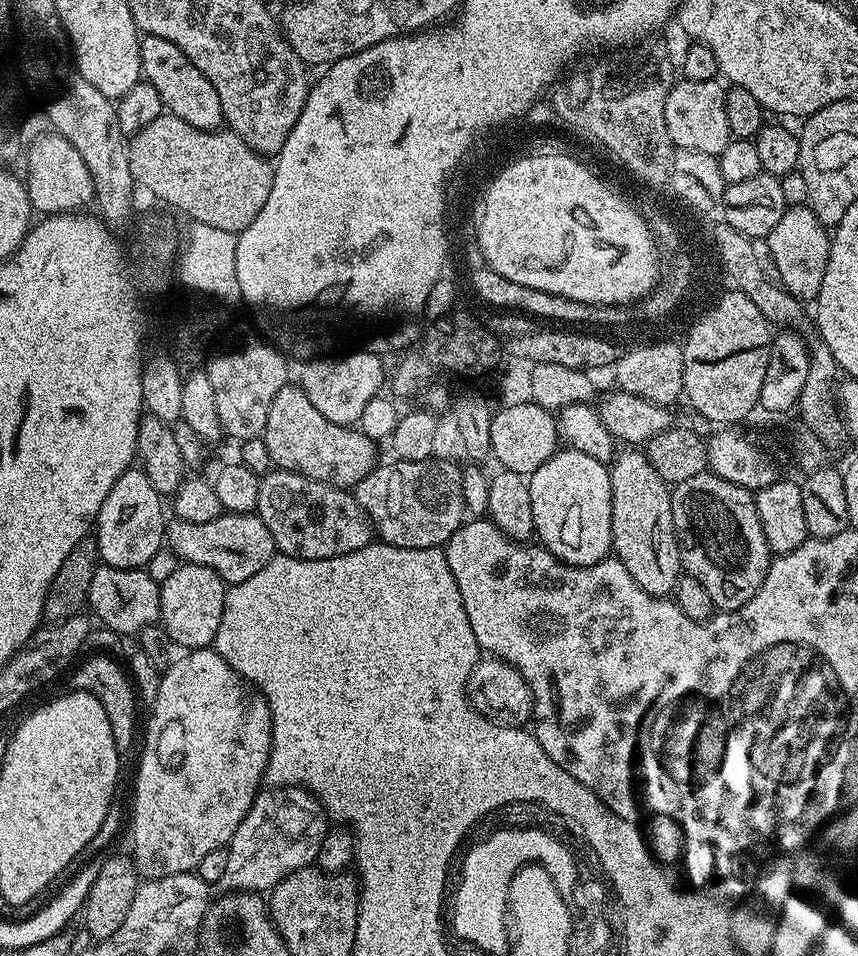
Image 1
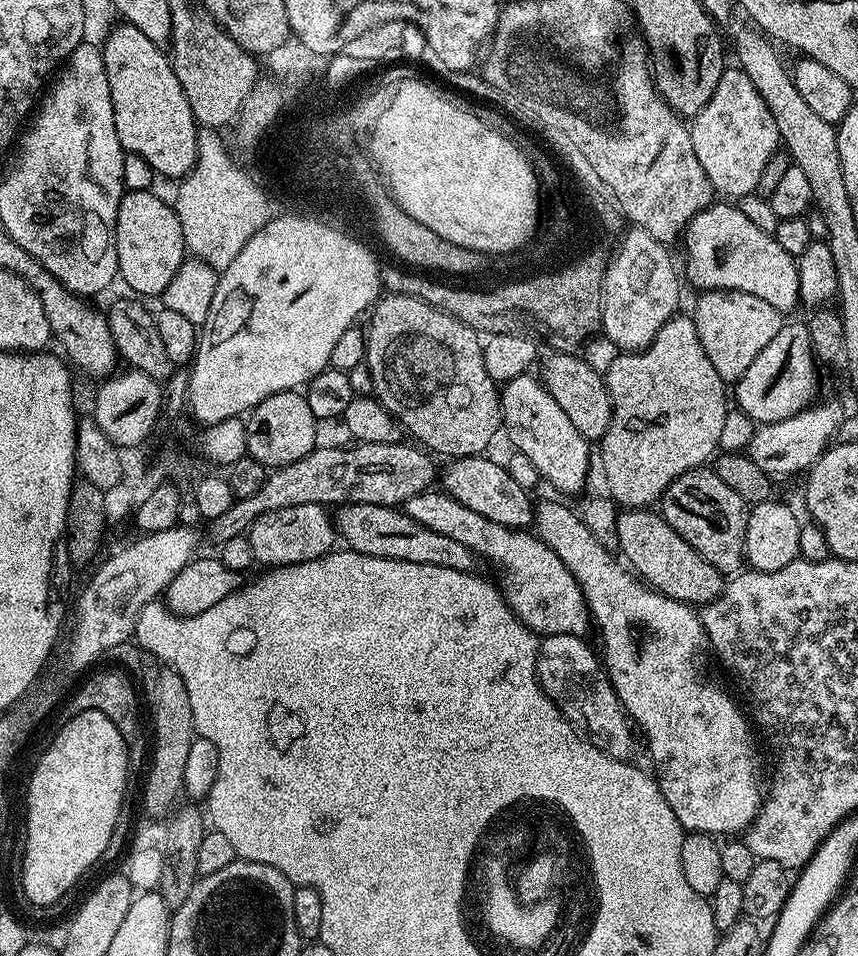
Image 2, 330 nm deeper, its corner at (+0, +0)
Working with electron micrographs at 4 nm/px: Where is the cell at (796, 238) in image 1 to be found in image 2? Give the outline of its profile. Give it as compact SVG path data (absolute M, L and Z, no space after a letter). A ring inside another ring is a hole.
M713 202L708 207L702 209L697 216L688 223L686 229L686 240L688 236L688 253L684 256L684 268L682 264L682 272L690 283L700 292L714 292L723 290L726 292L745 292L746 294L754 294L754 298L762 298L762 302L770 302L770 306L774 306L774 310L778 310L782 314L788 314L792 307L800 304L800 291L798 290L798 270L796 269L796 260L790 254L786 254L786 250L782 250L782 246L778 246L775 235L770 232L758 230L758 226L754 226L754 222L750 222L750 218L746 218L746 214L742 214L742 210L732 202Z

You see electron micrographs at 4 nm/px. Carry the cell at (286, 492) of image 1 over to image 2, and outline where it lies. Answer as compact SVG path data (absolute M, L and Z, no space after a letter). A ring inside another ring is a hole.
M341 504L335 509L334 523L336 535L344 540L351 551L366 554L374 558L390 558L402 562L418 562L422 566L442 566L445 571L458 570L468 574L478 564L478 558L462 542L454 542L454 538L446 538L446 534L438 534L438 530L430 530L430 526L422 526L422 522L414 522L399 507L370 504Z

